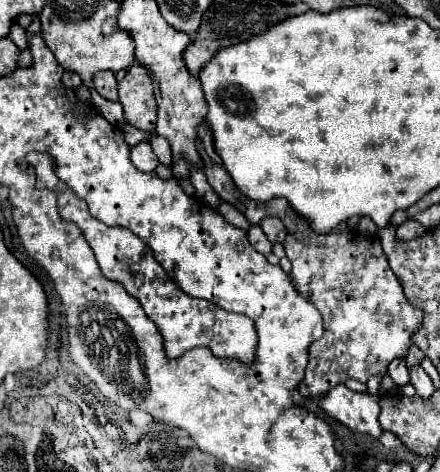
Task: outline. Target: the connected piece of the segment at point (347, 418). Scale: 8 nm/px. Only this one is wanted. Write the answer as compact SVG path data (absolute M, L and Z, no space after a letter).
M337 385L321 399L321 409L355 433L365 433L375 439L383 433L377 421L381 411L377 395L361 395L345 385Z

